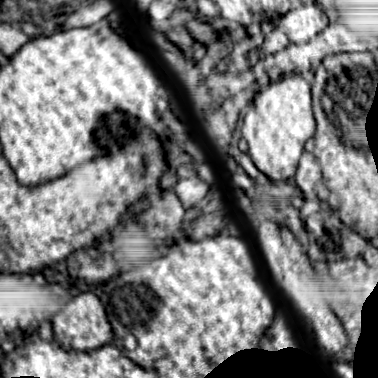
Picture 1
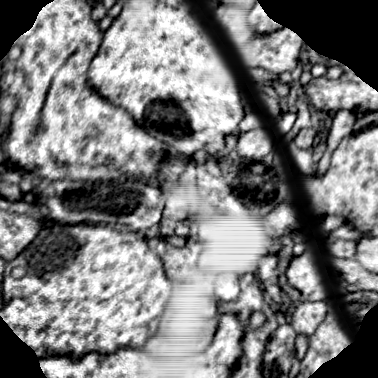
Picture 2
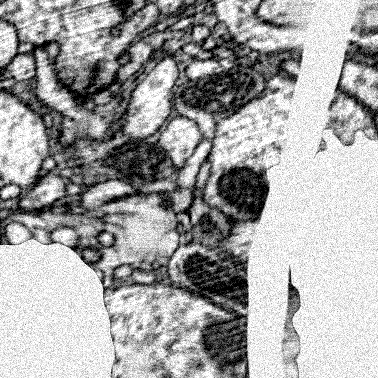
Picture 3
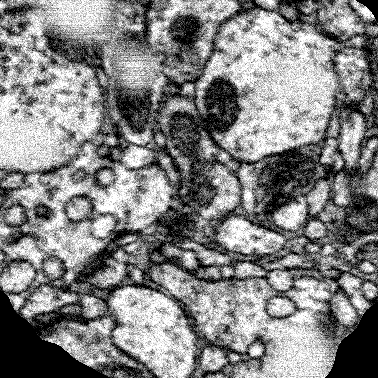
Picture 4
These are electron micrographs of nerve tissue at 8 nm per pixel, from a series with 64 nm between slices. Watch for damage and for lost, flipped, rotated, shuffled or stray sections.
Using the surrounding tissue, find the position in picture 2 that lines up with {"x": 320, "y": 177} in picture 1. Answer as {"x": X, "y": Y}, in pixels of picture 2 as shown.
{"x": 313, "y": 326}

